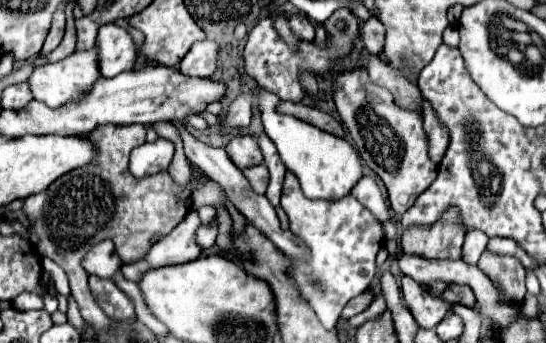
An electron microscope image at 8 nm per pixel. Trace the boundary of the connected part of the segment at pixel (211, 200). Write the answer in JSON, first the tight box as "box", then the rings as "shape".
{"box":[194,180,224,208],"shape":[[[206,180],[204,186],[200,190],[194,192],[194,208],[200,208],[204,204],[210,204],[210,206],[224,206],[222,202],[222,196],[224,196],[224,190],[220,184],[212,182],[212,180]]]}

